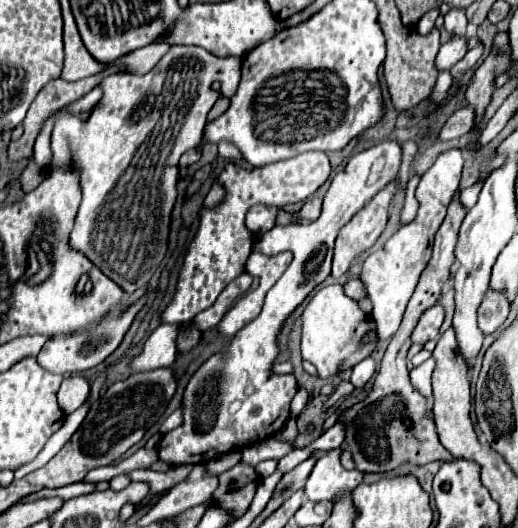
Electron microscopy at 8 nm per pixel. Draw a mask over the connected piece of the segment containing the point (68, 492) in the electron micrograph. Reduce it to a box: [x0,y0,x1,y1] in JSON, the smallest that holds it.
[18,481,95,503]

